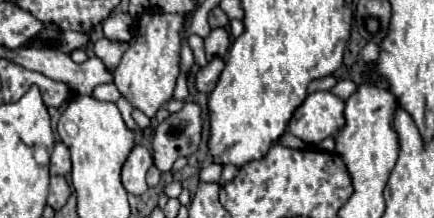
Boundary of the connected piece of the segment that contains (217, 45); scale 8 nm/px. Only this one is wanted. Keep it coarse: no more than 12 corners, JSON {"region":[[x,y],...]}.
{"region":[[213,28],[205,38],[207,60],[225,58],[229,34],[225,28]]}

